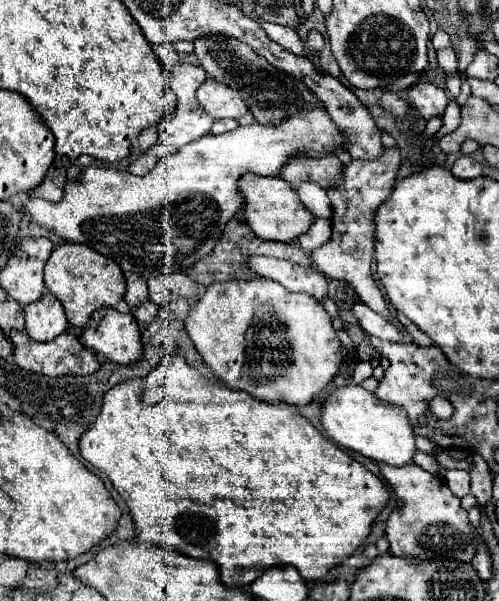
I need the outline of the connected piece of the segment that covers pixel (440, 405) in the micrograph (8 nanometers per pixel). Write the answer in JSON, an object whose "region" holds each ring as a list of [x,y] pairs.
{"region":[[[434,397],[430,401],[430,411],[433,415],[436,415],[438,419],[448,419],[452,416],[454,409],[452,409],[452,403],[448,399],[442,399],[442,397]]]}

